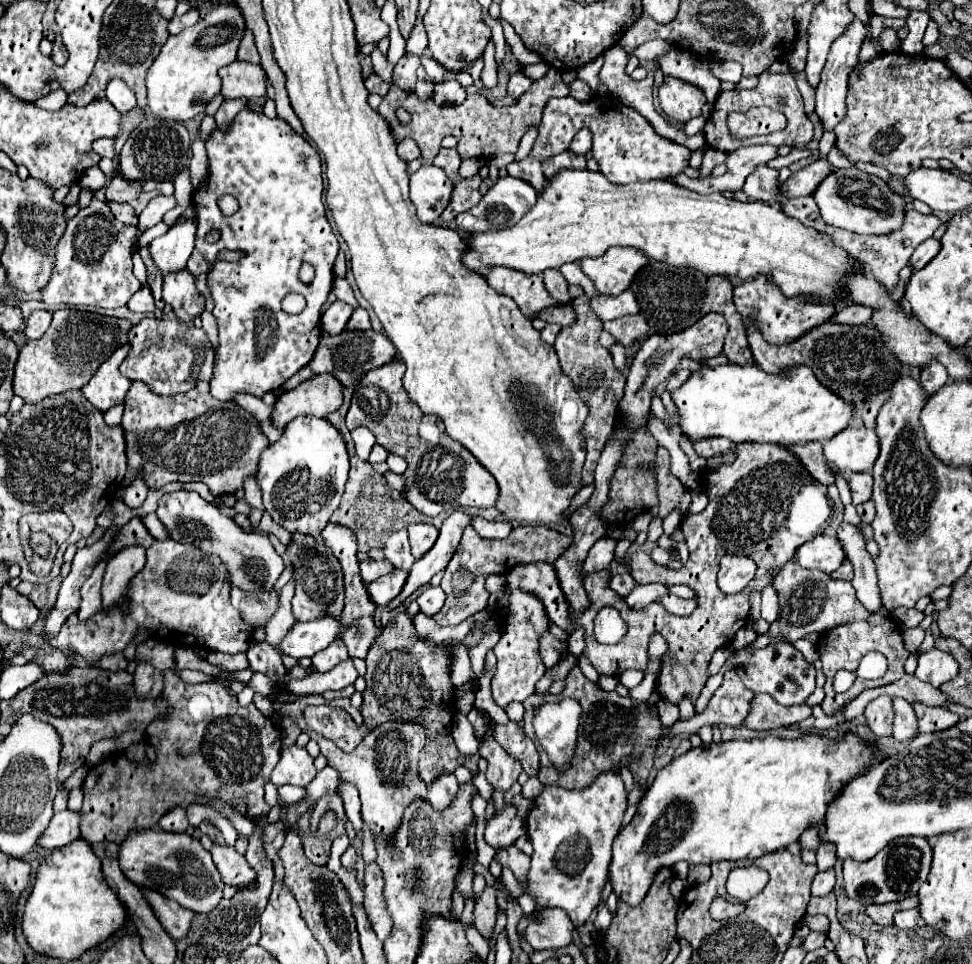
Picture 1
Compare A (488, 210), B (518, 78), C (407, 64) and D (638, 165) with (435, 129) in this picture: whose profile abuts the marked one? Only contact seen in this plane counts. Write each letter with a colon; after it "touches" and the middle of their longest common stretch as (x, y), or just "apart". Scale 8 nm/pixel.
A: apart
B: touches (526, 91)
C: touches (402, 89)
D: touches (547, 104)

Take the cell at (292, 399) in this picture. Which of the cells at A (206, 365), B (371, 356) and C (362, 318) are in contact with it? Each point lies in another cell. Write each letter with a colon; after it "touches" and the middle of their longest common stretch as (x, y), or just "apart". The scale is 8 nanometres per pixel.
A: apart
B: touches (331, 375)
C: apart

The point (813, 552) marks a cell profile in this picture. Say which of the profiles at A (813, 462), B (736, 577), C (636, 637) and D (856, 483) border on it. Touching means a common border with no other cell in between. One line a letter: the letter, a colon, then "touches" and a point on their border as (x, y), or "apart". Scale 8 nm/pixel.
A: apart
B: apart
C: touches (804, 543)
D: apart

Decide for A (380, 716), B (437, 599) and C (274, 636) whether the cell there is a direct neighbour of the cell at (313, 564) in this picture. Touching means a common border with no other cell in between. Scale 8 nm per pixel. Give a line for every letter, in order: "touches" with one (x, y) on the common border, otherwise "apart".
A: apart
B: apart
C: touches (292, 599)

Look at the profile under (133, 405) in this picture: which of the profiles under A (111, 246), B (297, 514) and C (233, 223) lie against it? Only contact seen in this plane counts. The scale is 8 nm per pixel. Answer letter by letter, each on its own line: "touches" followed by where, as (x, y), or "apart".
A: apart
B: touches (259, 460)
C: touches (218, 399)

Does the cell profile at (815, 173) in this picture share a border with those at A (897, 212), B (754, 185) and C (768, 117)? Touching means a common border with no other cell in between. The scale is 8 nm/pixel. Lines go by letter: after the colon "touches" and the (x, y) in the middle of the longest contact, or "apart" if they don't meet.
A: touches (823, 180)
B: touches (778, 191)
C: apart

